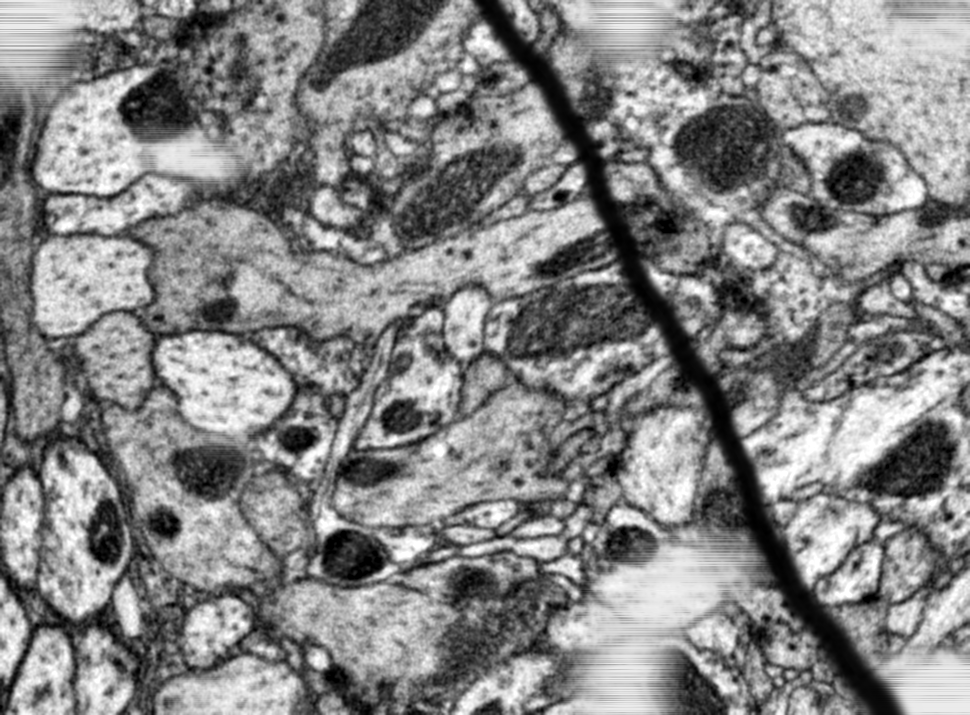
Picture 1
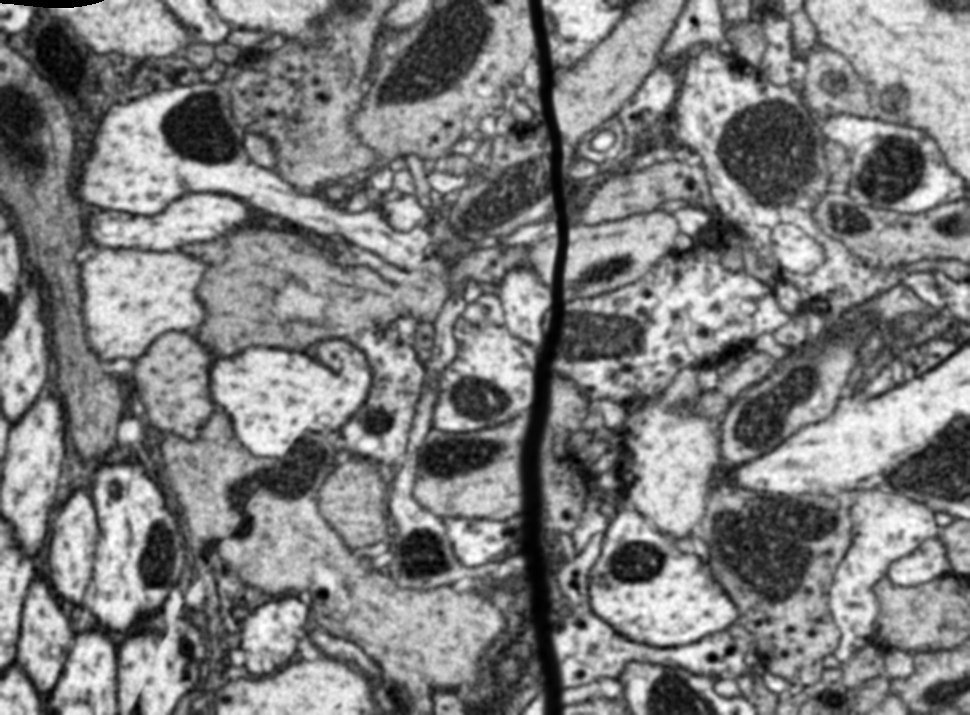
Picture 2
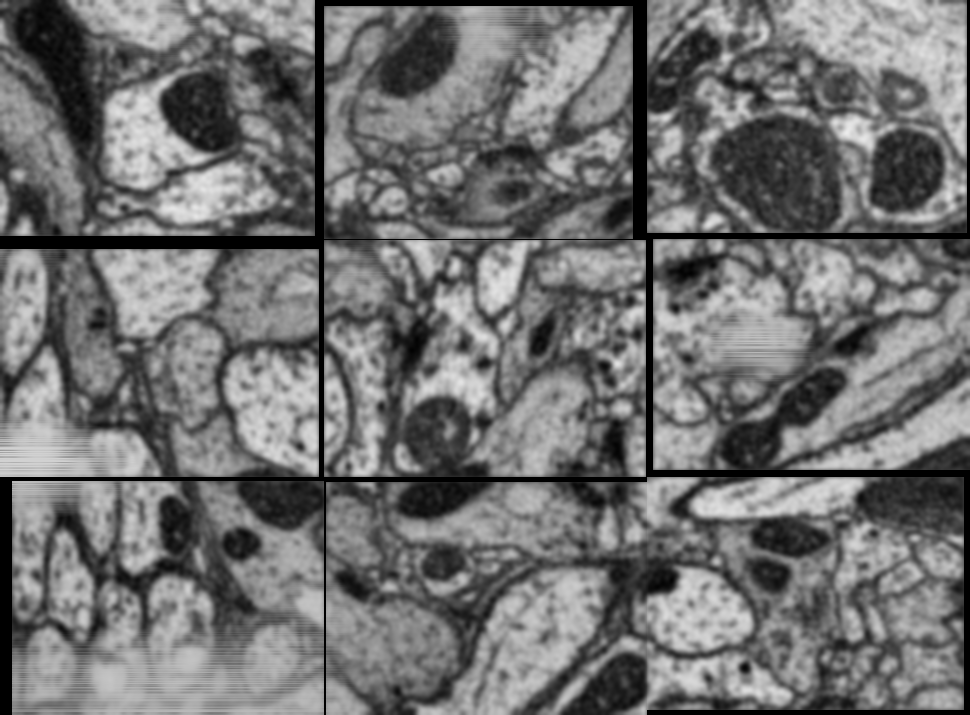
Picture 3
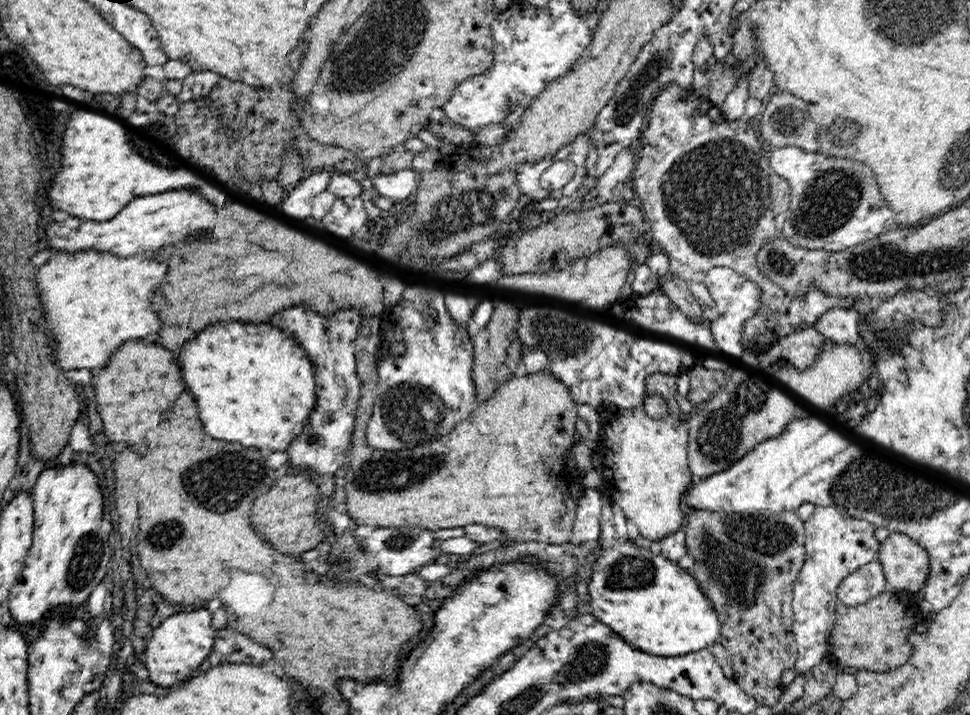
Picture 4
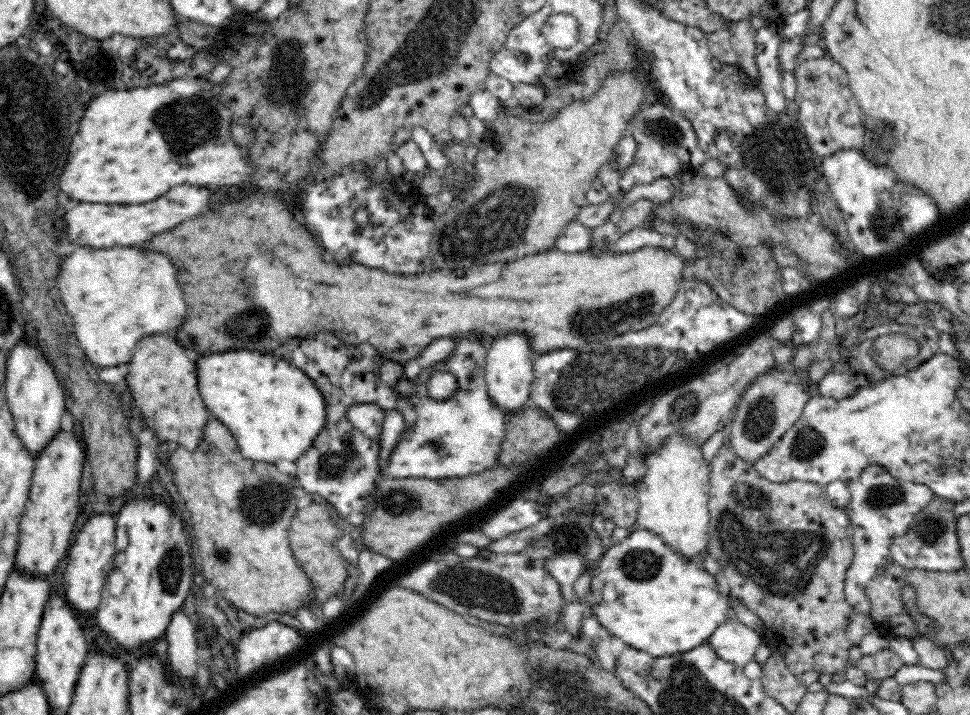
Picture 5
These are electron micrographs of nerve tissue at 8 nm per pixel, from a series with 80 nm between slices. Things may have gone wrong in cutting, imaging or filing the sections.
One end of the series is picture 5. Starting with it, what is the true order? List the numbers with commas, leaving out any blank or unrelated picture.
5, 1, 2, 4, 3

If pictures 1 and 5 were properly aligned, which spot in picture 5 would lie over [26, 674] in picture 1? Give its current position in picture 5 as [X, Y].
[82, 685]

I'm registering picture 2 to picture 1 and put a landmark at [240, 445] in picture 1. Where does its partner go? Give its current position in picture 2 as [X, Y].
[315, 437]

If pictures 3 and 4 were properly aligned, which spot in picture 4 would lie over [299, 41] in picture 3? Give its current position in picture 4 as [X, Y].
[245, 77]

